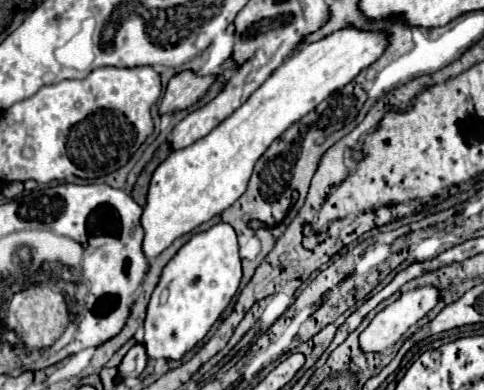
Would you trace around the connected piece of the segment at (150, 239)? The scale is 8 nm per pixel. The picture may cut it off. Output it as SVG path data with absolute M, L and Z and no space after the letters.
M356 28L338 30L332 36L304 46L284 60L270 78L208 136L188 148L174 150L152 174L146 206L142 212L146 258L156 258L176 238L188 234L202 222L234 204L248 186L254 164L270 144L294 122L314 110L334 90L352 82L364 68L374 64L386 48L382 32L364 32Z

